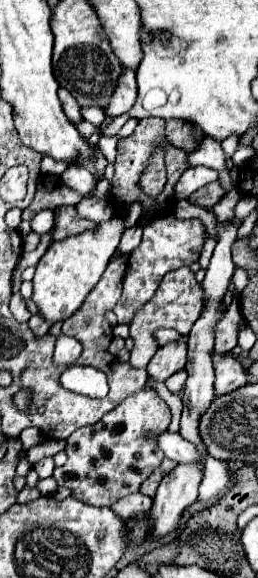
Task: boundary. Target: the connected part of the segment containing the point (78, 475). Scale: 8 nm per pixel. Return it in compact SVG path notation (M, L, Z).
M144 387L106 413L96 425L80 427L66 439L68 461L54 469L58 487L72 491L72 497L94 507L110 507L128 493L138 493L140 485L160 467L164 453L148 433L164 433L170 425L170 409L156 391Z

